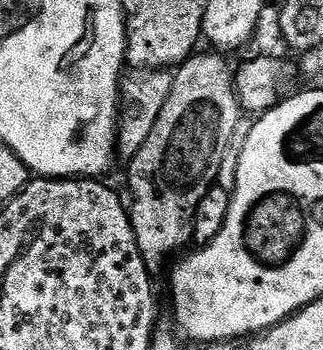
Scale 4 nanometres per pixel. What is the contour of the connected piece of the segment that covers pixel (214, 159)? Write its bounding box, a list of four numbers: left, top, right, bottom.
[127,52,241,267]

